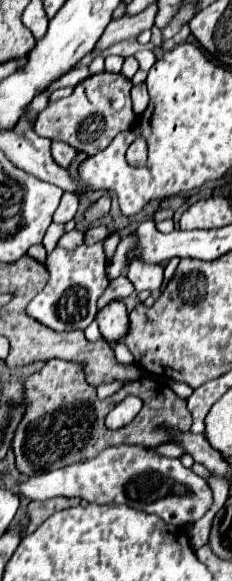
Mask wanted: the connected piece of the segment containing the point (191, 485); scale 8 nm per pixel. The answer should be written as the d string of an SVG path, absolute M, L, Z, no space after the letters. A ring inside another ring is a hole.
M137 445L107 447L95 459L75 463L57 471L49 471L17 485L21 489L21 495L29 499L43 501L63 495L63 497L81 497L97 505L109 505L109 503L129 505L145 513L159 515L163 521L177 527L199 521L213 505L213 493L211 487L207 485L207 479L183 467L179 459L161 457L153 449Z

